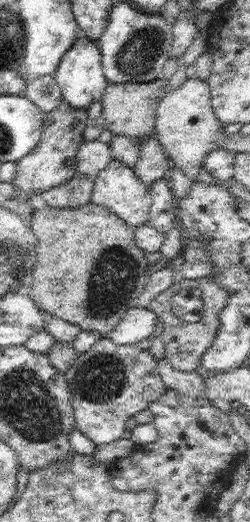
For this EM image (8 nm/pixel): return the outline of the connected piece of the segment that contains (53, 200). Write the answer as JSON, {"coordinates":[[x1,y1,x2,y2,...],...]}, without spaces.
{"coordinates":[[78,171,72,179,62,185,44,192,44,194,32,194,39,203,47,204,54,208,78,208,91,201,95,179,82,176]]}

